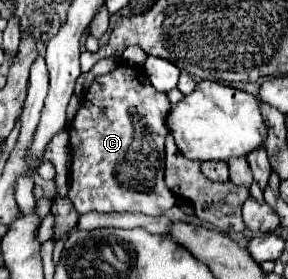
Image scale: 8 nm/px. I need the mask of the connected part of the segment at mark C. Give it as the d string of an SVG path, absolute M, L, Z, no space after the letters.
M117 65L111 73L107 75L101 75L93 81L93 85L83 93L83 101L81 101L81 107L73 119L73 123L69 125L69 137L71 137L71 187L69 187L69 193L67 197L73 201L75 209L83 215L83 213L91 213L91 211L97 211L97 213L125 213L125 211L131 211L131 213L145 213L145 215L163 215L167 209L171 209L177 199L173 193L167 191L167 185L163 181L163 157L165 157L165 149L163 149L163 143L165 143L165 137L167 137L167 125L165 125L165 117L167 117L167 111L171 109L171 103L167 99L165 93L157 91L149 81L147 81L147 75L141 75L141 69L137 67L131 67L131 65Z

